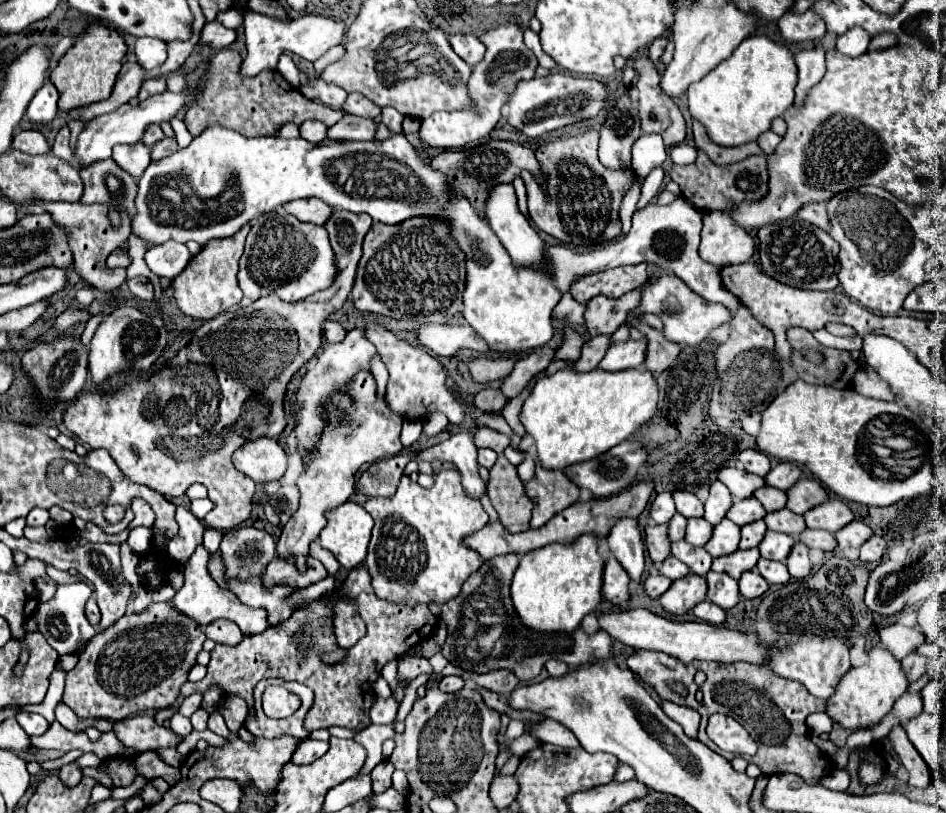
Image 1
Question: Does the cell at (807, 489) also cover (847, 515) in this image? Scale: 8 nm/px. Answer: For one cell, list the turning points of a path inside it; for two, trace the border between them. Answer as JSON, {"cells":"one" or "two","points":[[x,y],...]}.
{"cells":"two","points":[[803,515],[805,514],[805,512],[808,512],[811,508],[817,507],[819,504],[822,504],[823,502],[826,502],[829,499]]}

